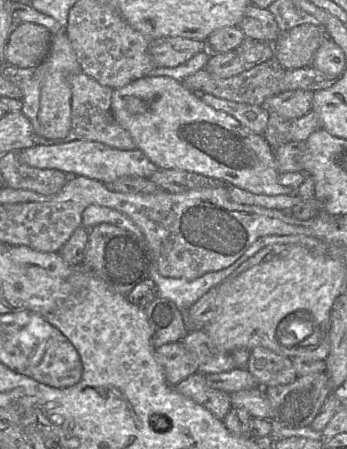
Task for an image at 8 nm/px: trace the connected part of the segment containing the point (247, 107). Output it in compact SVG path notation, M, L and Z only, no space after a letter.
M204 94L201 99L212 108L231 115L250 131L264 134L269 114L261 106L225 100L211 94Z

